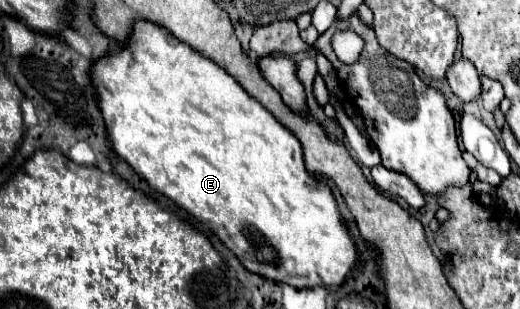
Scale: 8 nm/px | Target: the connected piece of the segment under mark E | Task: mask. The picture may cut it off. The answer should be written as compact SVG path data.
M138 19L138 21L134 21L134 29L130 31L128 41L122 43L118 53L104 55L98 61L94 61L90 81L96 89L98 109L104 117L106 135L108 135L112 151L118 157L122 157L132 167L132 171L136 171L136 175L146 179L154 191L166 195L178 207L182 207L186 213L190 213L194 219L208 225L220 237L220 241L228 245L228 249L240 259L240 263L248 271L262 275L266 279L278 281L278 283L298 287L298 289L300 287L316 287L316 285L334 287L334 285L340 285L350 275L350 271L358 263L358 255L356 255L354 241L350 239L348 229L340 219L340 213L336 209L336 201L330 193L330 187L308 175L308 171L304 167L304 155L302 155L300 141L284 125L280 125L254 97L246 95L246 91L240 89L240 85L228 73L224 73L224 69L218 69L218 65L214 65L210 59L206 59L200 53L194 53L188 45L182 45L182 41L174 39L174 35L168 29L164 29L156 23L150 23L150 21Z

